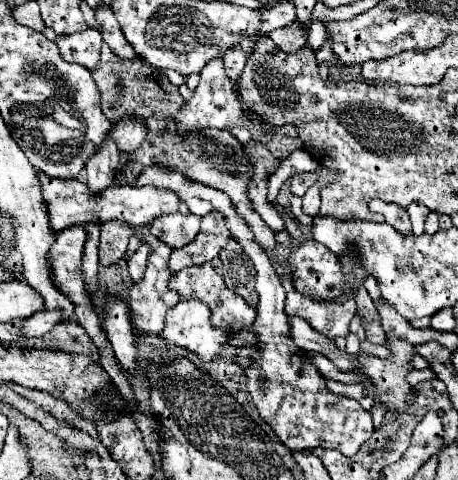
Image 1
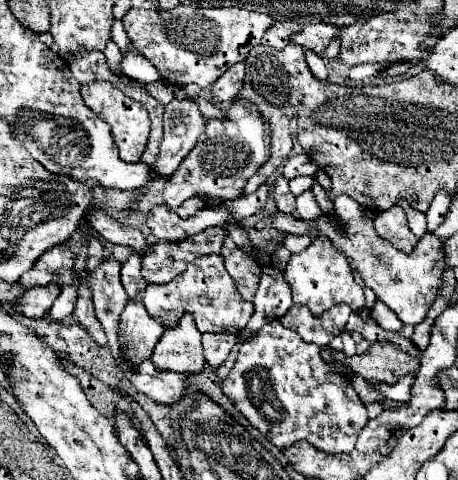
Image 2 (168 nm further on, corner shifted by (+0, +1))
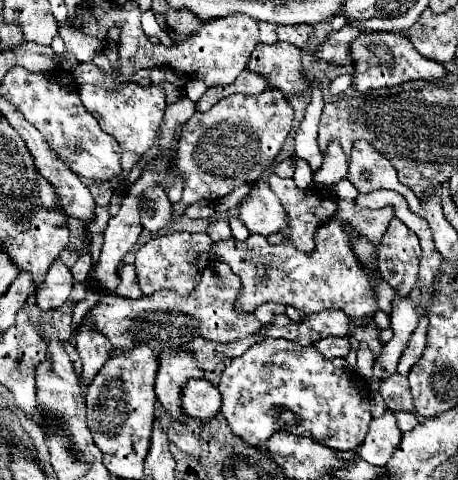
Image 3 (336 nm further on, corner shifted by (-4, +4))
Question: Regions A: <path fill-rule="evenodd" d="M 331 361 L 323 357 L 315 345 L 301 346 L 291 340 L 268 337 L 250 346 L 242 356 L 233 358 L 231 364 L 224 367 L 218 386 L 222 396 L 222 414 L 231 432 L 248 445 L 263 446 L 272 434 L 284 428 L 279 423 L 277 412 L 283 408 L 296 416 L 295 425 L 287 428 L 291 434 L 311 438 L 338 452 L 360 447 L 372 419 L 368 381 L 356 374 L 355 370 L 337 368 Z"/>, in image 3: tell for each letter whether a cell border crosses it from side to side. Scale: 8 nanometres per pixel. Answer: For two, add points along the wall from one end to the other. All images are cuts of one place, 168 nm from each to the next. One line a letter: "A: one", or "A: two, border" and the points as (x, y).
A: one

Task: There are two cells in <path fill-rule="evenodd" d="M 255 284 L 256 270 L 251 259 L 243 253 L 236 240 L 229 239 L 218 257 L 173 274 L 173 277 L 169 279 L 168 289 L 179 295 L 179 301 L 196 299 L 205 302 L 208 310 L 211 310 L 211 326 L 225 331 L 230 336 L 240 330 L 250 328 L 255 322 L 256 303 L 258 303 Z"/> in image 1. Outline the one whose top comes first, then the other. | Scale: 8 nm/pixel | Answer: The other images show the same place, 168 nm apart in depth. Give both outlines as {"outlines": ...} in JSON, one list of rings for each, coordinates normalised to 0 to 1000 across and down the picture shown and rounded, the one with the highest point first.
{"outlines":[[[[500,498],[496,510],[483,519],[476,535],[487,548],[487,581],[491,594],[552,644],[559,644],[563,615],[557,606],[559,563],[548,540],[531,527],[515,500]]],[[[478,535],[465,538],[445,550],[415,554],[413,558],[378,571],[369,581],[367,602],[382,606],[391,615],[393,625],[428,623],[448,629],[454,646],[461,646],[461,679],[469,685],[491,690],[498,700],[546,683],[559,665],[559,644],[533,629],[533,621],[524,621],[522,613],[496,600],[487,581],[487,548]]]]}

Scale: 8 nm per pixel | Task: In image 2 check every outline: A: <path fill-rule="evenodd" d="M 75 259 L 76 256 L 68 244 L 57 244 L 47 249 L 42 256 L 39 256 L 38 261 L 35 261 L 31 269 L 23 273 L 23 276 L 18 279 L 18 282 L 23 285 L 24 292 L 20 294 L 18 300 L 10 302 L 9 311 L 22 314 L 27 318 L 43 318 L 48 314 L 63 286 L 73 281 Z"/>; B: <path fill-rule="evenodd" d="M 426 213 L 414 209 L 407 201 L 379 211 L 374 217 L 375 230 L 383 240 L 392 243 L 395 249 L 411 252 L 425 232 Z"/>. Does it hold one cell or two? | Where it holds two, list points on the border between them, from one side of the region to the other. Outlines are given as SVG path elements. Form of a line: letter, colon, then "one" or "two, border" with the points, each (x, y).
A: two, border (61, 288), (51, 280), (46, 284), (24, 289)
B: two, border (397, 204), (403, 209), (410, 230), (418, 238)

